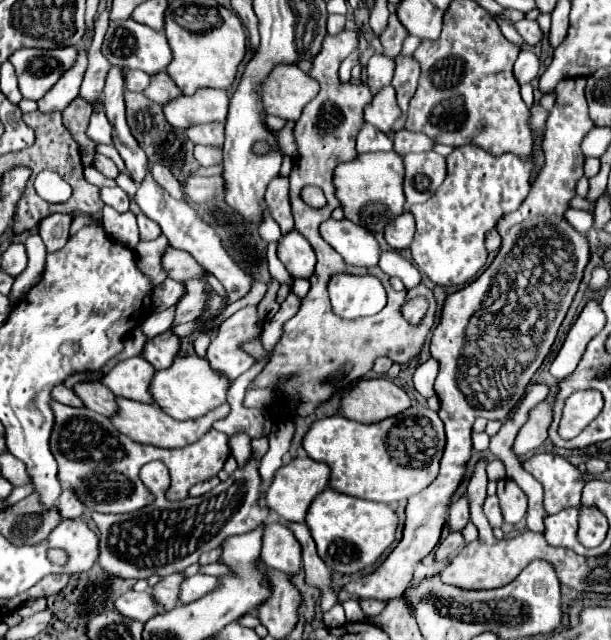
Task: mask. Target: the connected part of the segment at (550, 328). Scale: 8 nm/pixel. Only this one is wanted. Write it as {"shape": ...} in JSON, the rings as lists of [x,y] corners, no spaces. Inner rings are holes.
{"shape":[[[569,78],[563,80],[557,90],[557,104],[553,106],[547,130],[543,136],[543,154],[545,154],[545,166],[539,170],[527,198],[519,206],[517,212],[511,212],[509,216],[503,216],[497,224],[497,230],[503,238],[501,250],[491,262],[491,266],[471,284],[465,288],[449,294],[445,298],[439,326],[433,330],[431,336],[431,356],[439,362],[439,376],[435,380],[435,392],[441,400],[439,418],[445,422],[447,432],[447,446],[441,458],[441,470],[439,476],[417,496],[409,498],[407,504],[407,520],[403,530],[403,540],[397,544],[397,548],[387,556],[387,560],[369,576],[351,580],[345,584],[345,590],[351,596],[357,598],[377,598],[377,600],[393,600],[397,596],[403,596],[405,588],[409,586],[413,578],[413,568],[419,560],[423,560],[439,542],[443,524],[447,520],[447,506],[449,498],[457,490],[459,482],[463,480],[465,466],[471,458],[471,428],[475,418],[483,416],[487,420],[505,420],[509,412],[517,406],[521,396],[525,394],[525,388],[537,368],[541,366],[545,354],[549,352],[555,334],[559,330],[561,320],[565,318],[565,312],[573,300],[573,294],[577,290],[577,284],[583,278],[583,270],[589,262],[589,244],[583,234],[573,230],[565,218],[563,212],[569,208],[569,200],[575,196],[575,184],[583,176],[583,152],[581,152],[581,140],[583,136],[595,126],[589,118],[589,108],[585,100],[585,78]]]}

